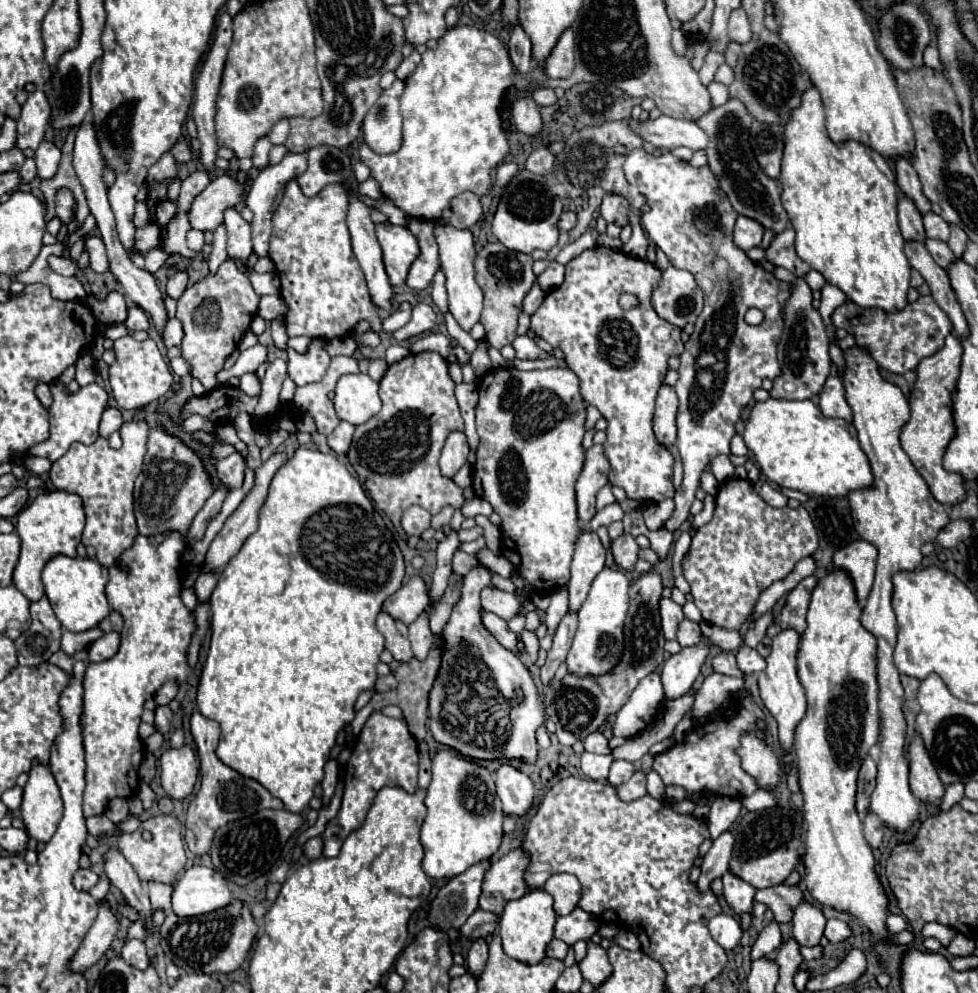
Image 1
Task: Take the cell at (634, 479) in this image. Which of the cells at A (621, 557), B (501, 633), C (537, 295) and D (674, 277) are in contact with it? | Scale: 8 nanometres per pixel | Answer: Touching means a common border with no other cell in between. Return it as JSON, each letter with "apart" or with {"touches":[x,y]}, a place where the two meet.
{"A":"apart","B":"apart","C":{"touches":[539,306]},"D":{"touches":[656,311]}}

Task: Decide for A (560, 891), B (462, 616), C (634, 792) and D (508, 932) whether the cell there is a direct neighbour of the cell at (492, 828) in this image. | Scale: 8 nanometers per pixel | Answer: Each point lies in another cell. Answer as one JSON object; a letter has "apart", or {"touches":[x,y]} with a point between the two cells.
{"A":"apart","B":{"touches":[463,755]},"C":"apart","D":"apart"}

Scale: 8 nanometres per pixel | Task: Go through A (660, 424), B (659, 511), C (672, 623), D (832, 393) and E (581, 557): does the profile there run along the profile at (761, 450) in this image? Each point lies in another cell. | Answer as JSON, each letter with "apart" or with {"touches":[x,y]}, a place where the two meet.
{"A":"apart","B":"apart","C":"apart","D":{"touches":[830,416]},"E":"apart"}

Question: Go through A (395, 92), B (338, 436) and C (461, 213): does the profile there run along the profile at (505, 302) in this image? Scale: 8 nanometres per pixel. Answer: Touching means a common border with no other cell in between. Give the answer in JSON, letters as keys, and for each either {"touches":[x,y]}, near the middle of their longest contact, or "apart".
{"A":"apart","B":"apart","C":"apart"}

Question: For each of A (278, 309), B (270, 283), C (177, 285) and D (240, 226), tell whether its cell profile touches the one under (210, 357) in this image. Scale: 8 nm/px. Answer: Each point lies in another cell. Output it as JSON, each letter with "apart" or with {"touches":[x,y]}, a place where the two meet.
{"A":{"touches":[258,304]},"B":{"touches":[250,280]},"C":{"touches":[182,293]},"D":{"touches":[235,260]}}

